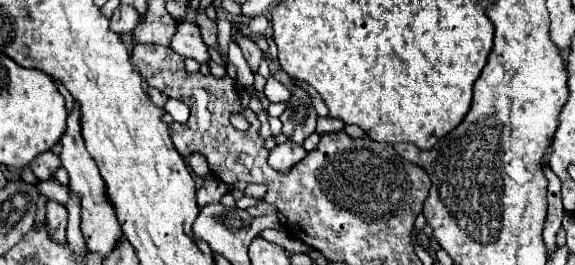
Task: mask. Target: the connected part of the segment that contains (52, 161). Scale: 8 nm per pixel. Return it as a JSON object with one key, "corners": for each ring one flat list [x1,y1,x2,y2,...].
{"corners":[[46,151,46,153,38,155,38,159,34,159,34,161,30,163,32,173,34,173,40,181,48,181,50,177,54,179,54,173,56,173,58,167,60,167,60,157,56,157,52,151]]}

